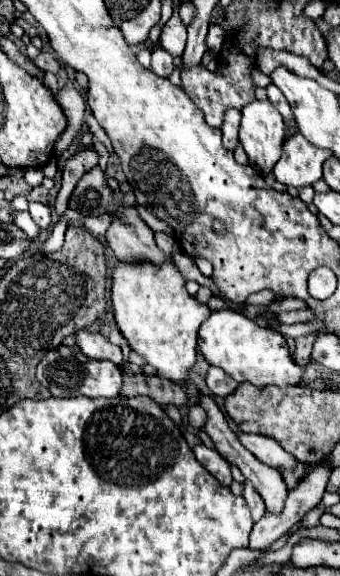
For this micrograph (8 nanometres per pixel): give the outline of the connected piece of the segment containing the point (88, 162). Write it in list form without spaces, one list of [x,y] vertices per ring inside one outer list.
[[[82,150],[82,152],[78,152],[78,154],[74,154],[72,158],[66,160],[64,170],[62,170],[62,188],[60,188],[58,198],[54,202],[54,210],[60,216],[66,214],[70,194],[74,192],[74,186],[78,184],[82,174],[88,172],[90,168],[94,168],[94,166],[98,166],[98,152],[96,150]]]

